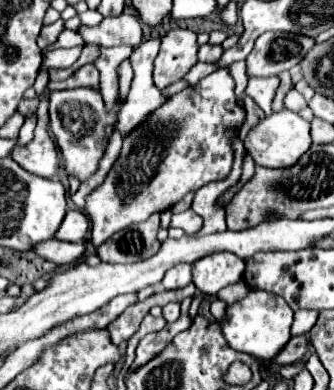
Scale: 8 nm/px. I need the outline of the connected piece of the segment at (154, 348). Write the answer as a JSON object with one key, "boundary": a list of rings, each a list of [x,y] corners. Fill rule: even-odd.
{"boundary":[[[193,298],[184,299],[184,303],[182,303],[182,315],[180,315],[180,319],[178,319],[176,323],[170,323],[170,325],[166,325],[162,331],[150,333],[150,335],[146,335],[146,337],[140,341],[140,345],[138,345],[138,349],[136,349],[136,359],[134,359],[132,367],[130,367],[130,373],[136,371],[138,367],[146,365],[146,361],[150,361],[154,355],[162,353],[162,349],[164,349],[180,331],[186,331],[186,329],[190,327],[188,307],[190,307],[192,299]]]}

